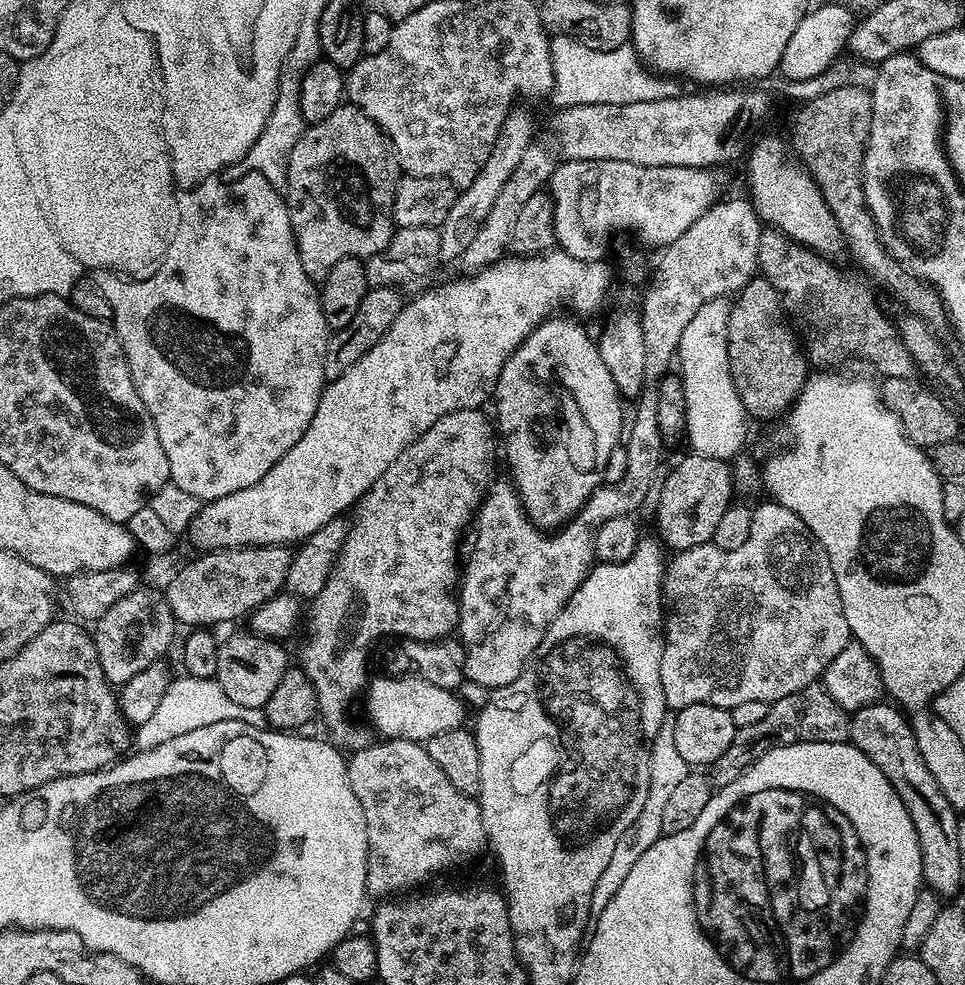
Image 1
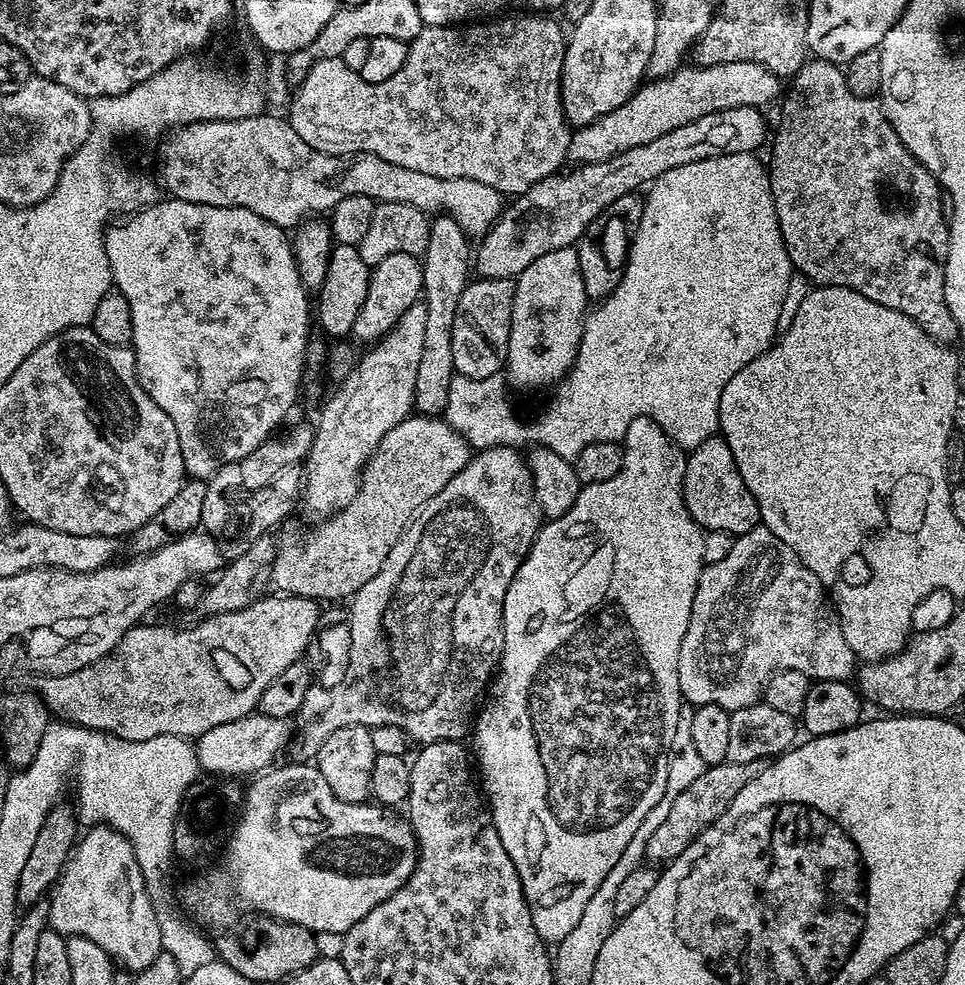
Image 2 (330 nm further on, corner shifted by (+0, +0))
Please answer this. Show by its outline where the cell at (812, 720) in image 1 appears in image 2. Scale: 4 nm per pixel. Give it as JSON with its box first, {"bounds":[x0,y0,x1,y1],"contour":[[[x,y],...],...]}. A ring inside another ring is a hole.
{"bounds":[645,759,769,866],"contour":[[[763,759],[741,764],[725,762],[705,767],[704,773],[690,782],[690,786],[686,786],[686,790],[682,790],[678,798],[674,798],[674,806],[670,806],[667,818],[650,837],[650,842],[646,842],[645,861],[652,866],[664,866],[678,858],[678,854],[682,854],[682,850],[686,850],[690,842],[697,840],[728,809],[730,802],[738,798],[738,790],[742,790],[746,782],[754,782],[754,778],[758,778],[758,774],[762,774],[762,770],[766,770],[768,765],[769,761]]]}

